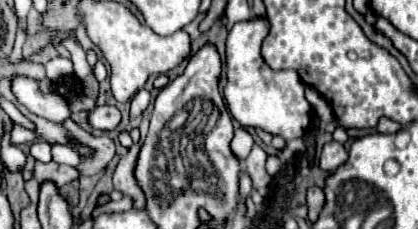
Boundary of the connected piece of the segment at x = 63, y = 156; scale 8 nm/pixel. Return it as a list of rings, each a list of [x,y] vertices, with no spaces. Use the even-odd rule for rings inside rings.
[[[60,144],[52,146],[52,158],[54,158],[56,164],[72,164],[72,166],[76,166],[78,160],[80,160],[78,154],[76,154],[72,148],[60,146]]]

